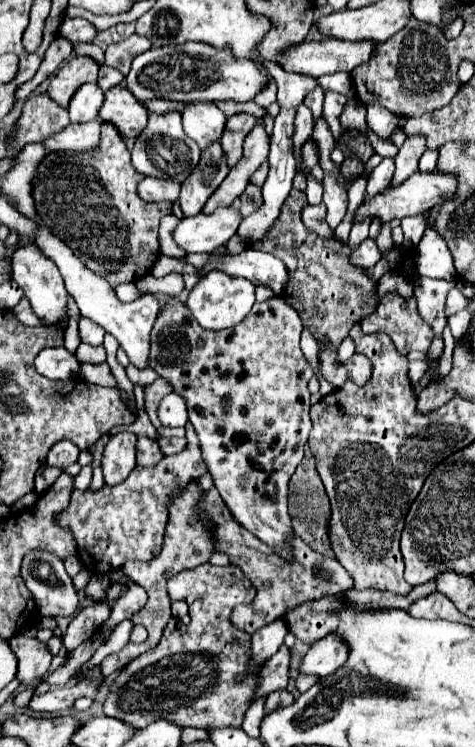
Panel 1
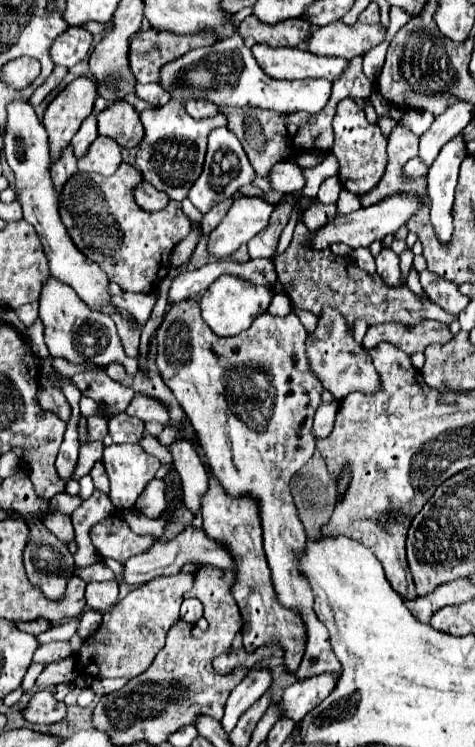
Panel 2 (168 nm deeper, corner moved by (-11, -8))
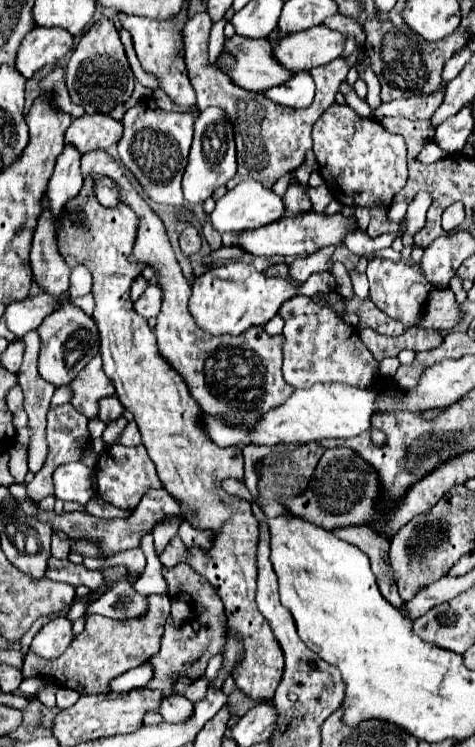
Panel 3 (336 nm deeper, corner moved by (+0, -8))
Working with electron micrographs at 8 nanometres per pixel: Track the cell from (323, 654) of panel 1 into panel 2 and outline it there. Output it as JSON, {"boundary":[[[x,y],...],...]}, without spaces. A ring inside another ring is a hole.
{"boundary":[[[330,673],[296,681],[284,691],[282,699],[276,701],[280,707],[280,717],[300,723],[308,711],[312,711],[320,701],[324,701],[332,693],[332,689],[336,687],[336,681],[338,681],[336,675],[330,675]]]}

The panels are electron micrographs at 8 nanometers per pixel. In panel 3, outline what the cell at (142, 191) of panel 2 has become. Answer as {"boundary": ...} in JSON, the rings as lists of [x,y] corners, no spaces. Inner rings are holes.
{"boundary":[[[95,175],[95,195],[99,199],[101,205],[105,207],[117,207],[121,201],[119,201],[119,187],[113,179],[109,177],[101,177],[101,175]]]}

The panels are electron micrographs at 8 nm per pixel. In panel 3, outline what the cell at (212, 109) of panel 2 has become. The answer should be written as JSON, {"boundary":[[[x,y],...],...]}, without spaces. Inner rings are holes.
{"boundary":[[[181,11],[181,15],[175,15],[173,19],[167,19],[167,21],[153,21],[153,19],[143,19],[143,17],[133,17],[133,15],[121,13],[121,25],[123,25],[123,29],[127,29],[133,35],[135,51],[137,51],[137,57],[139,57],[143,69],[161,79],[159,87],[171,97],[171,101],[175,105],[193,107],[197,101],[195,101],[195,95],[193,95],[193,87],[189,83],[187,67],[183,63],[181,35],[179,35],[185,21],[187,21],[185,11]]]}

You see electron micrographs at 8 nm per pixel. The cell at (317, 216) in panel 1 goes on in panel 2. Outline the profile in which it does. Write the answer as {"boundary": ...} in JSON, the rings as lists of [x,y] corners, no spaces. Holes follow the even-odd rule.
{"boundary":[[[314,201],[304,213],[302,213],[302,223],[310,229],[316,231],[320,229],[324,223],[332,221],[336,217],[336,205],[324,205],[320,201]]]}

